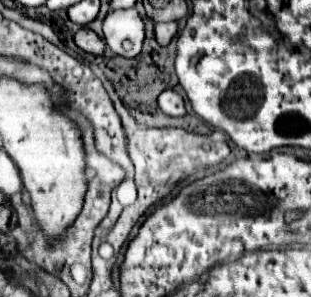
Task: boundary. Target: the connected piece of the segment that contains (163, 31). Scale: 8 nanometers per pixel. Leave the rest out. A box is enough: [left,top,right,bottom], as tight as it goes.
[156,21,178,45]

